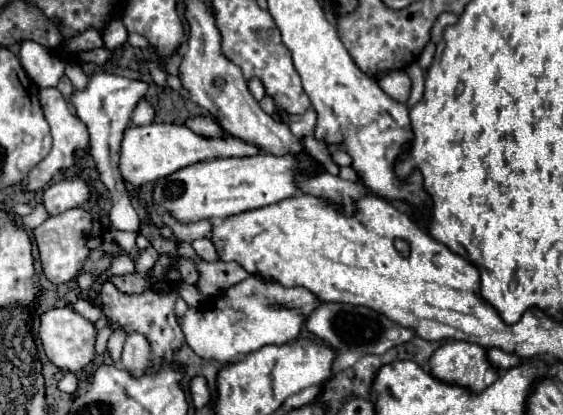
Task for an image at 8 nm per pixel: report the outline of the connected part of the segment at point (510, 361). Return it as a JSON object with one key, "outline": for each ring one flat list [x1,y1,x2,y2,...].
{"outline":[[488,349,488,357,490,357,490,361,494,363,496,369,510,369,510,367,520,363,518,357,514,357,510,353,504,353,500,349]]}

